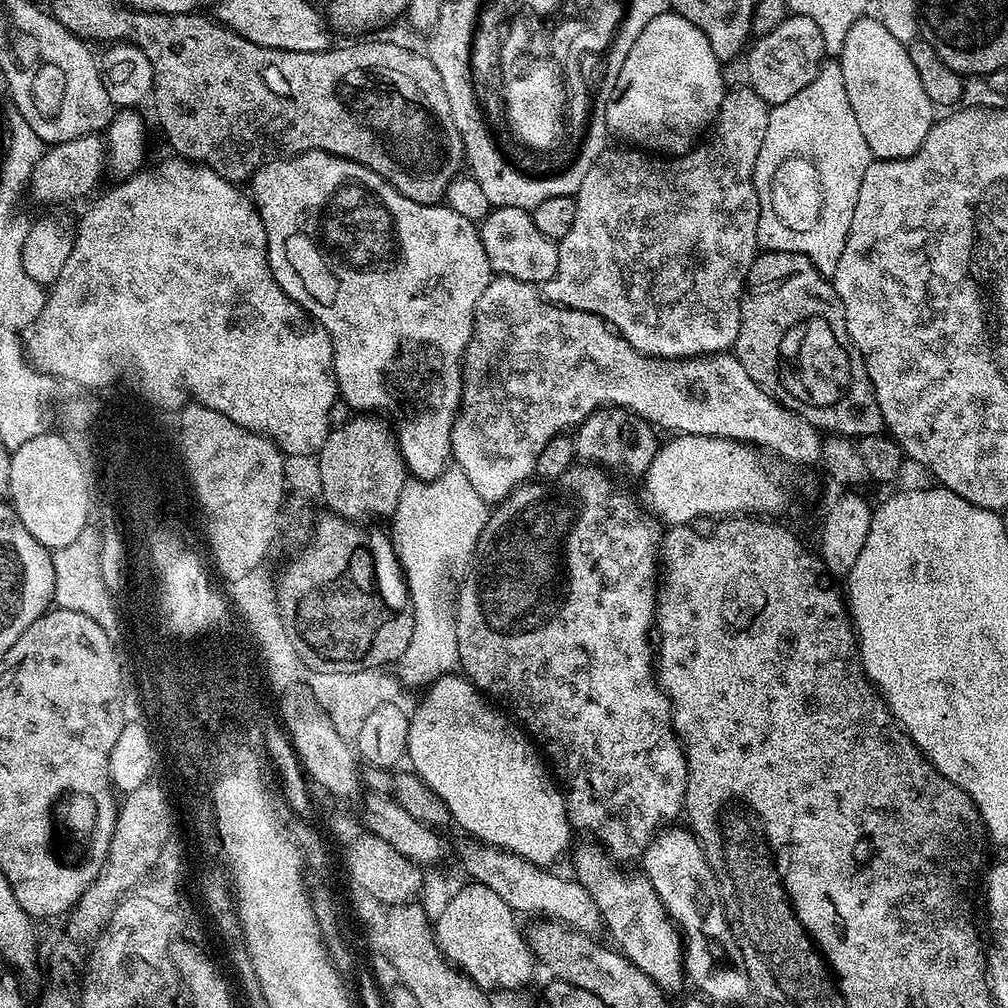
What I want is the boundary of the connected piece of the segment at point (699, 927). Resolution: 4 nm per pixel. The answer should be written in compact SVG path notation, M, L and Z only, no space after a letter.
M676 826L661 828L644 852L643 875L648 877L669 917L682 933L682 959L687 983L693 984L700 991L697 993L713 1005L740 1004L750 996L748 973L741 967L736 937L732 935L724 909L714 903L713 893L712 896L708 893L707 884L711 885L714 880L712 867L708 865L695 834L684 826L672 827Z

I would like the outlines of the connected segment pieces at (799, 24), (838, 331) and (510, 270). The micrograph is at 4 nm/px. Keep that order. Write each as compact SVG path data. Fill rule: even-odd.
M789 14L782 22L782 26L770 30L770 34L759 37L755 43L746 52L747 83L770 106L794 98L800 90L809 86L818 74L820 65L826 60L822 30L818 30L818 26L814 26L814 22L810 22L810 18L805 16Z
M761 251L748 272L748 279L744 281L744 290L740 297L740 333L734 345L734 354L740 359L742 366L746 366L746 374L750 374L750 378L754 378L754 382L758 382L758 386L762 386L774 399L779 400L781 406L789 408L791 412L798 413L806 422L813 424L821 433L849 438L879 436L885 427L885 423L872 389L872 383L868 377L868 371L864 365L864 359L846 330L843 307L835 299L829 298L827 300L824 297L824 288L826 292L825 277L821 276L808 256L803 256L797 252Z
M492 208L479 221L478 227L486 258L495 275L518 278L537 286L543 286L547 280L554 278L554 270L558 270L557 241L546 238L546 234L534 226L531 211L523 208Z

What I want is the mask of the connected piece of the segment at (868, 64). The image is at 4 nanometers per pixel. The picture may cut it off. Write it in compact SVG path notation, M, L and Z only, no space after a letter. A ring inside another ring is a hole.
M863 16L846 34L838 61L848 99L873 157L900 160L913 156L932 128L936 108L919 81L907 45L893 38L880 20Z

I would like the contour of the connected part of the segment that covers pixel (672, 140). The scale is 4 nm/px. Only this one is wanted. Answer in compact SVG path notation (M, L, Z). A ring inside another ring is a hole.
M671 10L658 14L634 38L622 70L611 81L612 93L602 112L609 133L625 145L652 154L663 153L663 148L672 158L691 152L698 143L696 132L703 133L720 112L726 91L720 68L722 61L710 50L706 34L694 22L686 22Z

